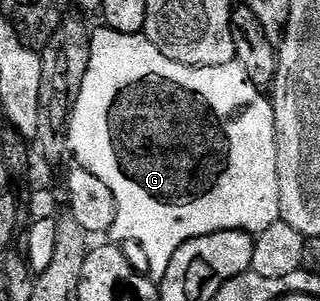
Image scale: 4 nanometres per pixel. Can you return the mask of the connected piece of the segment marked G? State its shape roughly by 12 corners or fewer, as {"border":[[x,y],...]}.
{"border":[[93,30],[68,149],[161,283],[280,220],[271,98]]}

